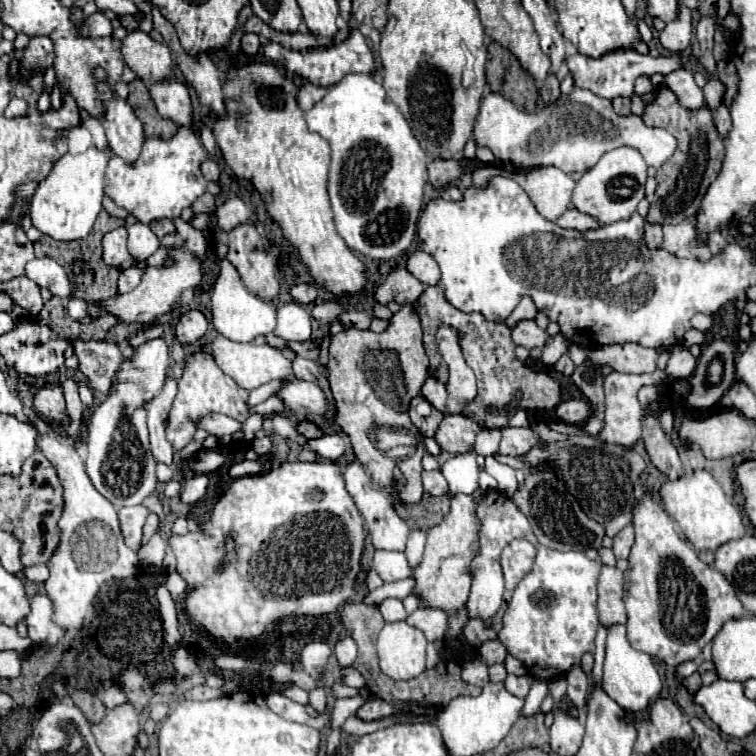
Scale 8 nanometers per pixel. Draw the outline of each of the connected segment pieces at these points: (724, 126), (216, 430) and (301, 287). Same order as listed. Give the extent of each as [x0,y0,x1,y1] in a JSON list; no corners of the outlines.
[[715,104,731,136],[199,414,243,438],[291,284,319,304]]

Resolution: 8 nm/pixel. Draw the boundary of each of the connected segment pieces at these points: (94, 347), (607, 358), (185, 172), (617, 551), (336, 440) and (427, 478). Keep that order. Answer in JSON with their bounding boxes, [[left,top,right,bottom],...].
[[69,340,123,396],[587,343,657,374],[105,128,207,224],[613,526,635,560],[309,434,345,460],[423,470,447,496]]

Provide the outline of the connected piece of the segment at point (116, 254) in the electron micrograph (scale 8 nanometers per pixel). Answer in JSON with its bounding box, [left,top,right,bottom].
[103,228,133,268]

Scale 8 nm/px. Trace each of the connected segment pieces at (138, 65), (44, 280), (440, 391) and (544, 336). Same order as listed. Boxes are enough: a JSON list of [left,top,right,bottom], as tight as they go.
[[121,30,171,86],[25,258,71,298],[421,376,447,412],[513,320,549,350]]

